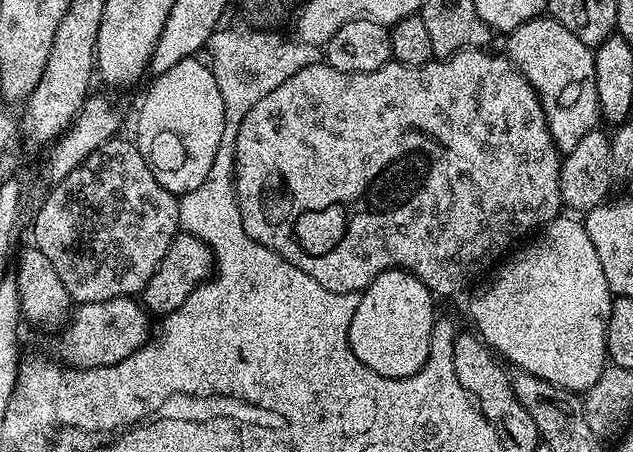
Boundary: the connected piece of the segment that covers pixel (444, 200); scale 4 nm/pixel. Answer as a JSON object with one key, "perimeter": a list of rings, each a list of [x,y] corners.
{"perimeter":[[[485,48],[461,50],[449,58],[422,66],[404,66],[402,62],[391,60],[383,68],[375,68],[375,72],[362,74],[339,72],[328,64],[318,64],[303,68],[295,72],[295,76],[283,80],[279,88],[267,92],[267,96],[263,96],[263,100],[259,100],[259,104],[255,104],[247,116],[243,116],[235,136],[233,192],[237,195],[237,207],[245,234],[275,251],[283,260],[295,264],[295,268],[307,272],[311,280],[323,284],[323,288],[331,292],[353,296],[368,288],[375,276],[388,270],[405,270],[414,274],[435,296],[459,293],[489,265],[492,267],[498,260],[504,259],[511,247],[522,241],[520,238],[524,234],[532,235],[546,222],[552,222],[563,210],[559,192],[563,155],[553,143],[541,98],[504,53],[489,52]]]}

